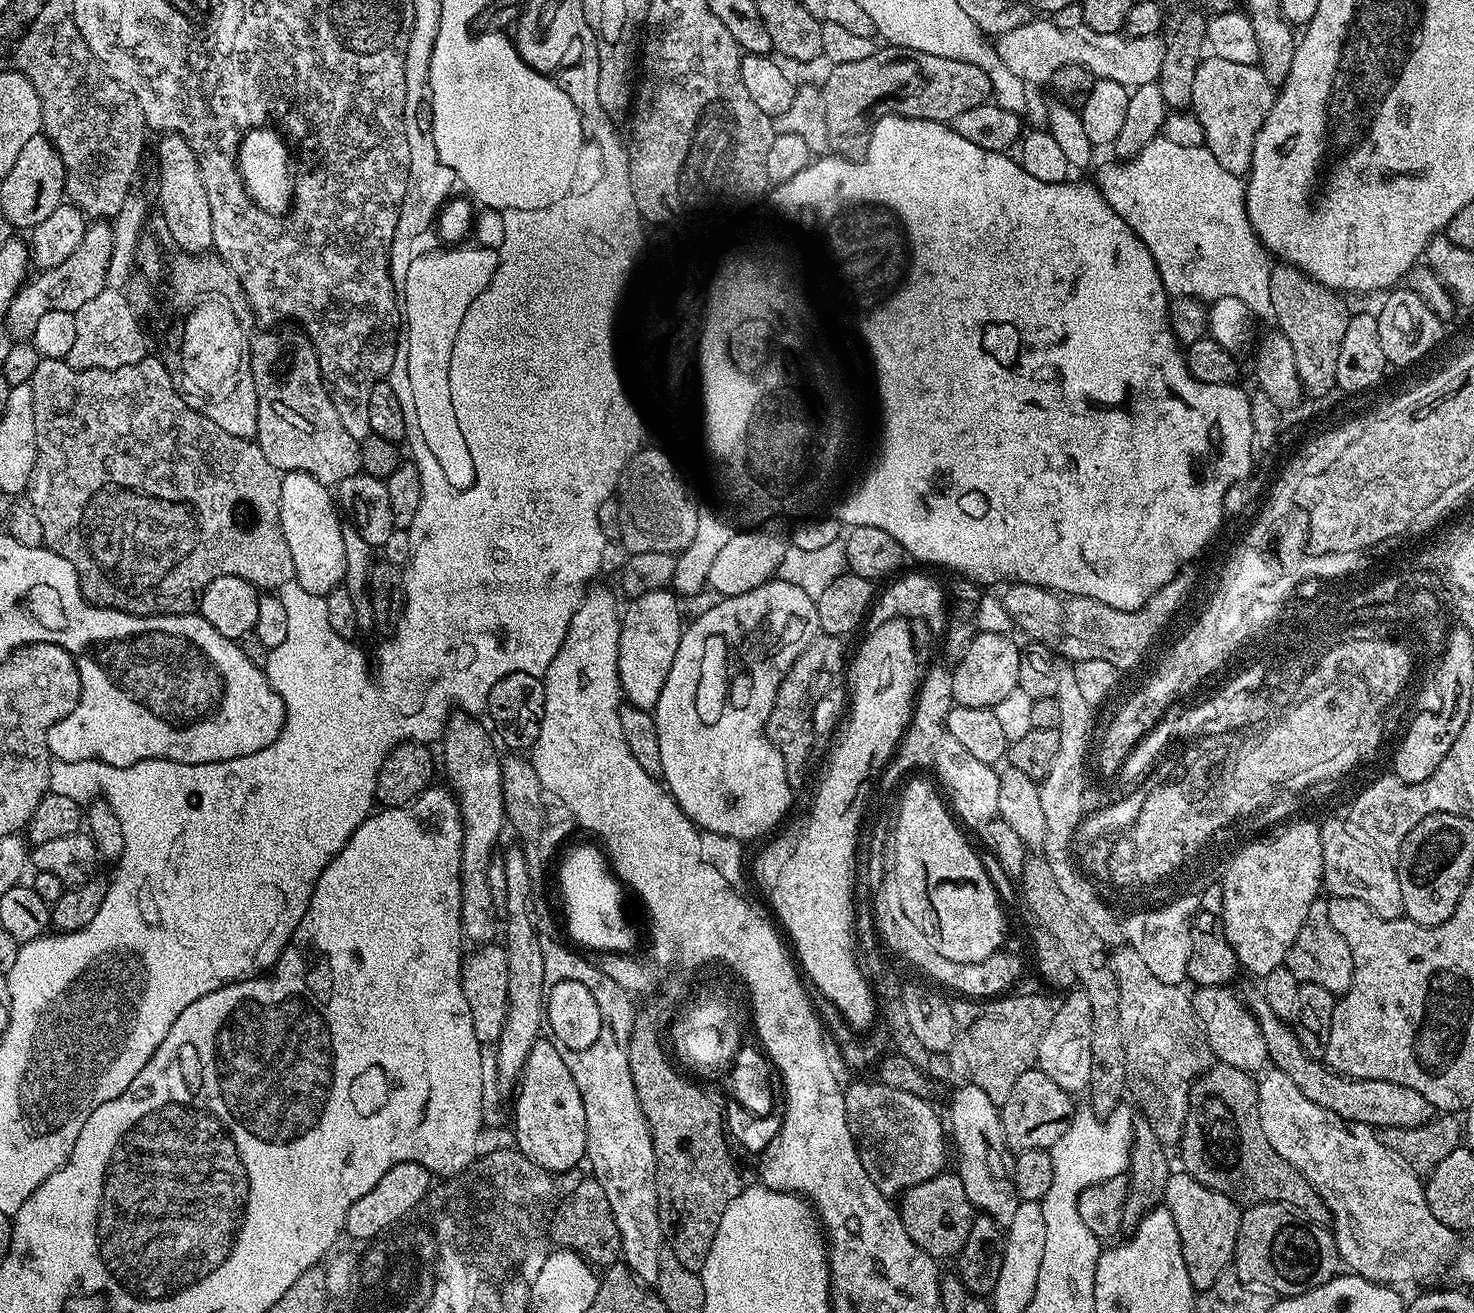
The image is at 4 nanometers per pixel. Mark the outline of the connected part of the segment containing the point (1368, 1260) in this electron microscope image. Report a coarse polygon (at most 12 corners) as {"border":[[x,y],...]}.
{"border":[[1259,1077],[1270,1146],[1328,1207],[1343,1267],[1432,1280],[1457,1233],[1373,1129]]}

